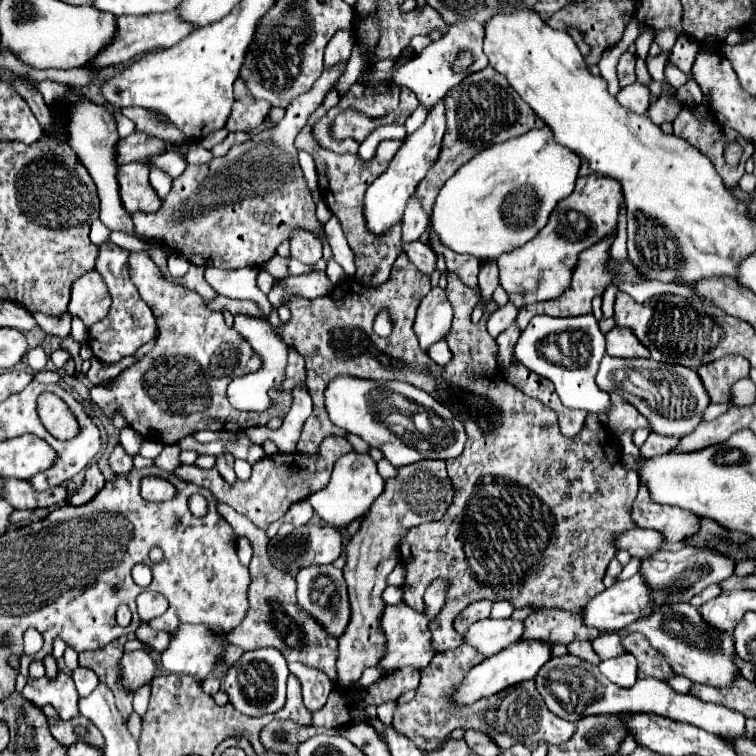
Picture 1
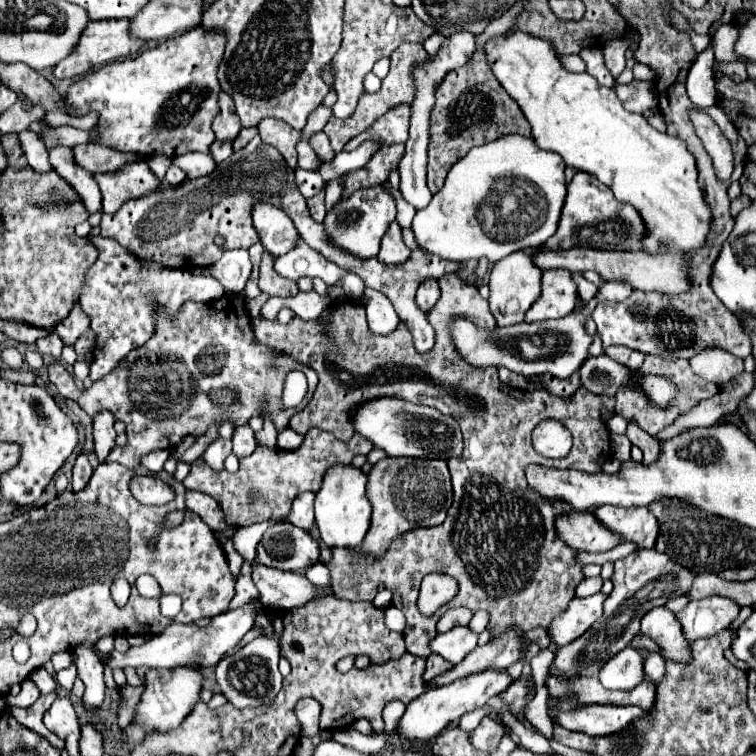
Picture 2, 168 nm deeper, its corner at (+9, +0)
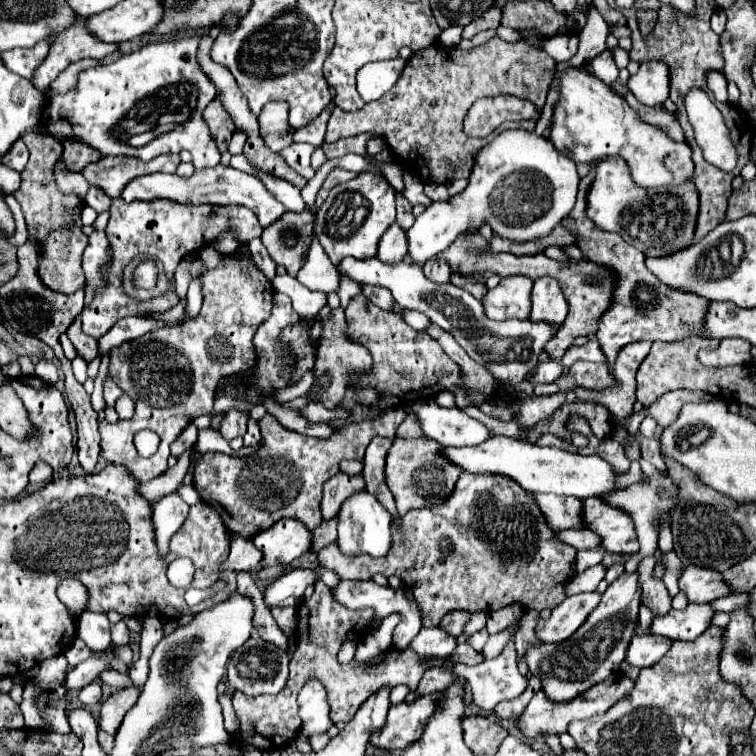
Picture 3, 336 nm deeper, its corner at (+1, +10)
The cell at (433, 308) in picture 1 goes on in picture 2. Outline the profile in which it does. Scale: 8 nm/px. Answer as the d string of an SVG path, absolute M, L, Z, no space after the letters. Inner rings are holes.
M426 279L420 283L418 291L416 291L416 305L420 311L430 311L440 299L440 287L436 279Z

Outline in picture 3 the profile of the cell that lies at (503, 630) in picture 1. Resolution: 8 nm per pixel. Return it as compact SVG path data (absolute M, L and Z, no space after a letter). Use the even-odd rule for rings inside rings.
M440 627L422 629L408 645L408 649L420 657L440 657L440 659L452 655L454 647L456 647L456 639L444 633Z

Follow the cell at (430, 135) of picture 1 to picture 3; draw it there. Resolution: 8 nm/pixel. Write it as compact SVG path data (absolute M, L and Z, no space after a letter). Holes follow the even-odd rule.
M363 172L342 185L336 185L316 215L316 237L326 249L326 255L334 265L340 265L344 257L368 259L378 251L378 241L386 229L396 221L394 205L396 189L386 183L386 179L371 172Z

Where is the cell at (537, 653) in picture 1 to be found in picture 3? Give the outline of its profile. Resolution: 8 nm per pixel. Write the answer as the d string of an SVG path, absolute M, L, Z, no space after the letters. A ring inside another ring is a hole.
M438 693L418 697L414 703L400 703L392 705L388 711L386 725L370 735L370 743L384 751L406 749L414 743L426 725L426 719L434 713L438 703Z

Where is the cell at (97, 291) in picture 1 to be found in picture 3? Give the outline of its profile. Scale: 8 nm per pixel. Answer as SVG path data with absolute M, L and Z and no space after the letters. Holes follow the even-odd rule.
M80 317L70 325L70 329L68 329L66 333L68 333L70 341L74 343L74 347L76 347L78 355L80 355L86 363L90 363L92 359L96 359L96 357L98 357L98 341L96 341L94 337L86 337L86 335L82 333Z

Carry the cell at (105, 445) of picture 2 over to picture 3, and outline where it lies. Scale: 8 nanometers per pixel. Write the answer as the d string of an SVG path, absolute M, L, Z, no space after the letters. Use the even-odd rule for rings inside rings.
M106 375L106 381L104 381L104 397L106 397L106 405L112 407L120 395L122 395L122 389L118 389L118 385L112 381L112 377Z

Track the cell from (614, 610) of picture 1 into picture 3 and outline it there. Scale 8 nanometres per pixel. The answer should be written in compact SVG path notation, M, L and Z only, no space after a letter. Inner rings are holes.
M578 593L566 597L558 607L552 609L550 619L540 619L536 625L536 639L540 643L562 643L566 641L598 607L600 593Z

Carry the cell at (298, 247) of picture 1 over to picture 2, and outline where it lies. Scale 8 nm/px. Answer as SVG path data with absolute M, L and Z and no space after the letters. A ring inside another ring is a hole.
M256 201L252 219L256 231L260 233L260 241L272 255L286 255L296 247L300 235L290 217L282 209L270 203Z

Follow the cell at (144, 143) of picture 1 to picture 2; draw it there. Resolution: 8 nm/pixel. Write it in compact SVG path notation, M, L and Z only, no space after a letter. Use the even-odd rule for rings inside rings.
M88 143L88 145L74 147L74 159L80 167L88 169L90 173L108 173L108 171L118 171L118 167L124 167L126 163L132 163L144 157L138 153L126 155L124 151L114 151L112 147Z

